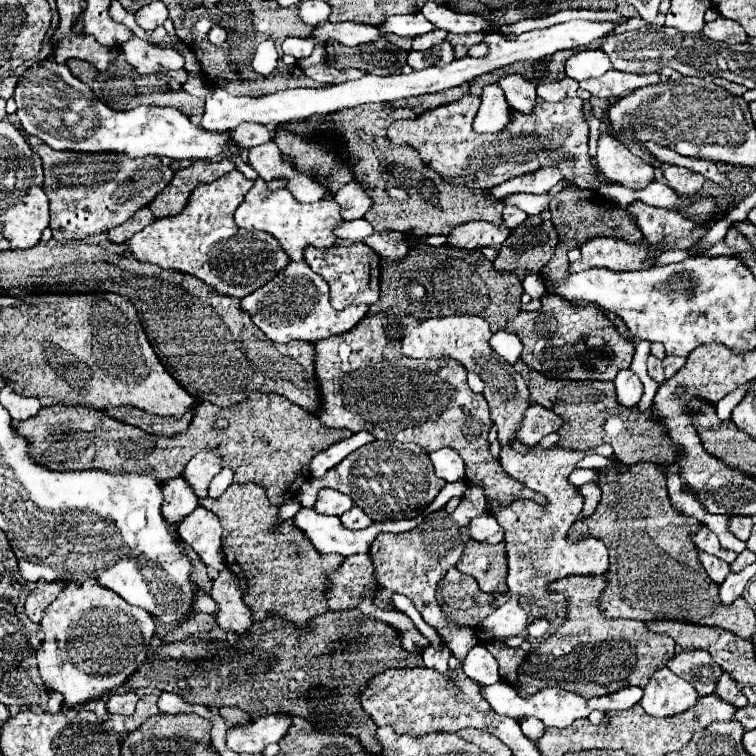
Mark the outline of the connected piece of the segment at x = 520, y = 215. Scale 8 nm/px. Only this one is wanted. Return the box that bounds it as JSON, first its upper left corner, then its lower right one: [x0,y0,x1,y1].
[503,205,527,229]

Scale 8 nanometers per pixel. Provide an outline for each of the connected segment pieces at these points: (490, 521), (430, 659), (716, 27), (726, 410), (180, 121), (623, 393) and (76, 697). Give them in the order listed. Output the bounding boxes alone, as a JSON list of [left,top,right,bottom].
[[469,513,503,543],[423,647,451,677],[701,17,747,43],[715,383,751,419],[15,59,231,159],[613,369,643,407],[37,581,155,709]]

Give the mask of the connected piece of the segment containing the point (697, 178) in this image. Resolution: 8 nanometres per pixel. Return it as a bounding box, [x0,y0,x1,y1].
[663,165,705,197]

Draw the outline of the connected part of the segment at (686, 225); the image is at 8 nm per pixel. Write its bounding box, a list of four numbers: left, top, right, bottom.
[627,201,697,251]

